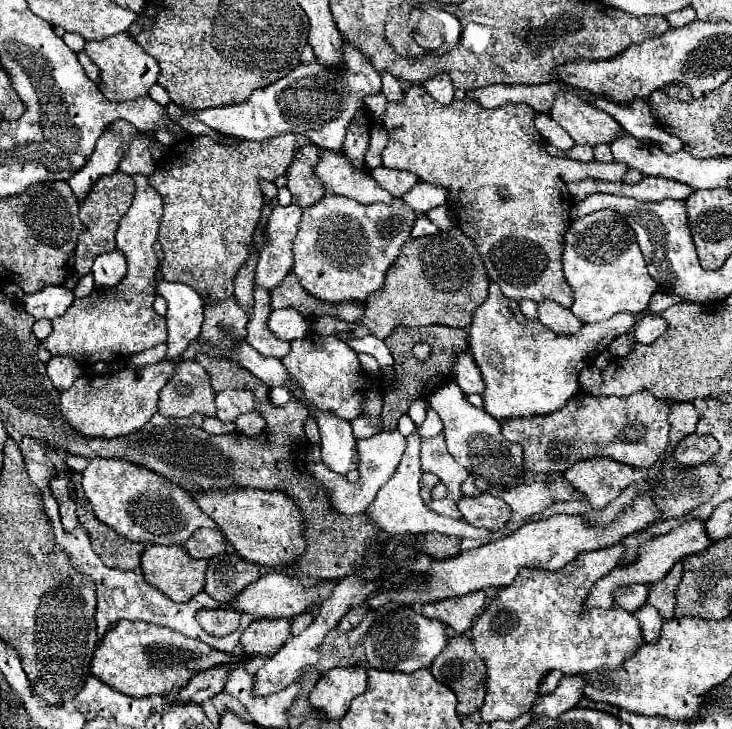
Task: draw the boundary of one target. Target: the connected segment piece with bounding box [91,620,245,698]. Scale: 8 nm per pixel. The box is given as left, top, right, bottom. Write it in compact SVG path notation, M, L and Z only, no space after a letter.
M123 620L117 622L117 626L111 628L97 646L91 670L97 678L101 678L105 684L119 690L121 694L127 694L131 698L145 698L151 694L169 696L173 694L173 690L181 690L183 686L187 686L191 676L197 672L221 664L239 662L245 662L245 656L219 652L209 644L187 638L185 634L157 624Z

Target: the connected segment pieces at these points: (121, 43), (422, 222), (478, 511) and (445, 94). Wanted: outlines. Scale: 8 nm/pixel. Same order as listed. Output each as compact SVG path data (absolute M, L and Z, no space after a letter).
M127 32L115 34L111 38L105 38L99 42L97 40L85 42L85 54L93 60L93 64L99 66L99 70L101 70L99 90L111 102L125 102L125 100L135 100L135 98L147 96L149 88L157 82L159 64L151 56L147 56L145 50Z
M419 216L415 220L415 226L411 230L411 238L419 238L419 236L429 236L429 234L435 234L439 232L439 228L427 218L427 216Z
M489 492L479 494L475 498L461 498L457 502L459 512L463 514L463 518L477 528L485 528L485 530L499 530L505 526L505 522L511 518L511 508L501 500L491 496Z
M439 74L439 76L431 78L431 80L427 80L423 86L437 102L441 102L445 106L453 102L453 86L451 86L449 74Z

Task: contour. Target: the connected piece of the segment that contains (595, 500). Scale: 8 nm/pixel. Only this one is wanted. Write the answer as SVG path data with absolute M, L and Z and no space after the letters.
M587 458L587 460L579 460L575 462L567 472L563 472L563 478L577 490L583 494L585 502L593 508L593 510L603 510L609 502L613 502L621 490L625 490L631 484L637 482L651 482L661 474L663 462L657 462L651 470L635 470L631 466L623 466L611 458Z

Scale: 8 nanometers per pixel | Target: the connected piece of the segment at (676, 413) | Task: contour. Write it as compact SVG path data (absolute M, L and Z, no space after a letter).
M685 402L685 404L671 404L671 414L669 414L669 452L675 450L677 442L681 442L687 434L695 432L697 426L697 412L693 408L693 404Z

